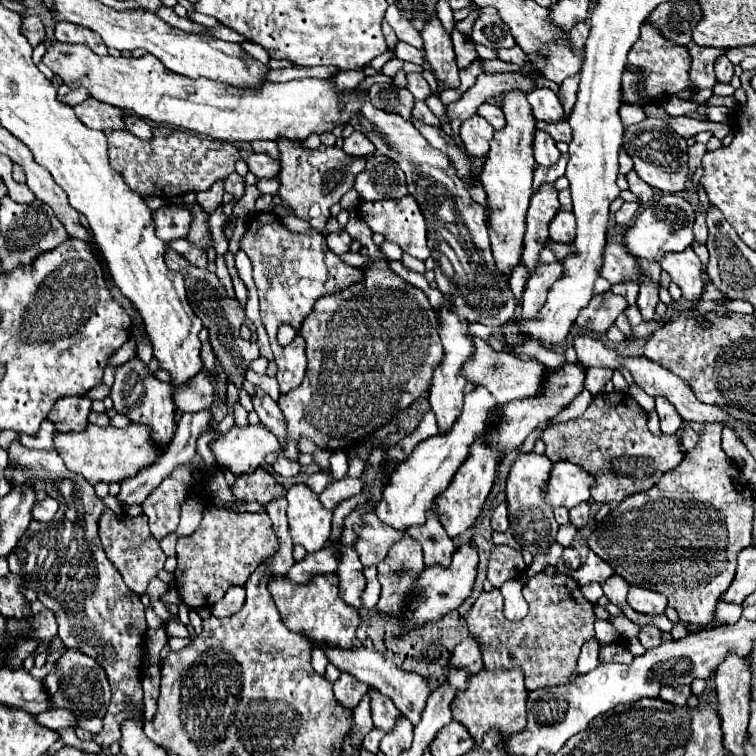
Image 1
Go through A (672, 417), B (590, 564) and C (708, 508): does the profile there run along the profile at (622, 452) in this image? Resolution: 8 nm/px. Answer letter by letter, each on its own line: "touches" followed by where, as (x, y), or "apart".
A: touches (669, 434)
B: apart
C: touches (649, 487)

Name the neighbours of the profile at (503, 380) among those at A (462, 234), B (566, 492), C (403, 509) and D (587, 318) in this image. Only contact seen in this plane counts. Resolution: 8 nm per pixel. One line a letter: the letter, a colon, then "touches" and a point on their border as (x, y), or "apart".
A: touches (463, 363)
B: apart
C: touches (490, 394)
D: apart

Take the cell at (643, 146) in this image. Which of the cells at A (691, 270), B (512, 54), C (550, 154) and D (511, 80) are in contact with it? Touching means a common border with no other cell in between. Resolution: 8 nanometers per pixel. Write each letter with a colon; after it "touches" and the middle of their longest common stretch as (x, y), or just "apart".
A: apart
B: apart
C: apart
D: apart

